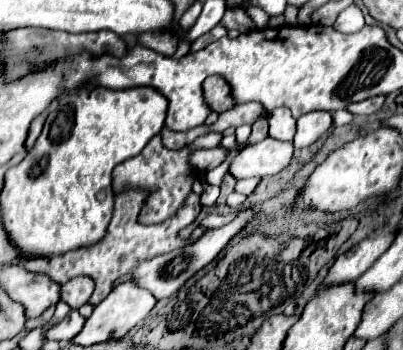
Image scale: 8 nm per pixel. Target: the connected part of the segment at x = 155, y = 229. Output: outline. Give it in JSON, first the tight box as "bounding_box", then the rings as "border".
{"bounding_box":[17,190,199,304],"border":[[[133,190],[133,192],[125,192],[125,194],[117,194],[115,196],[115,212],[113,212],[113,220],[109,224],[109,234],[91,250],[73,250],[73,254],[63,254],[61,258],[35,258],[33,262],[17,262],[21,266],[25,266],[31,272],[45,272],[49,274],[55,282],[65,284],[67,280],[75,278],[75,276],[91,276],[97,284],[93,296],[91,296],[91,304],[99,304],[101,300],[105,300],[105,296],[111,292],[113,282],[121,276],[125,276],[127,272],[131,272],[135,266],[139,266],[141,262],[149,260],[151,256],[159,256],[159,254],[167,254],[171,250],[175,250],[179,246],[177,238],[179,238],[179,230],[185,228],[187,224],[191,224],[199,210],[199,196],[197,194],[189,194],[189,202],[185,202],[185,206],[177,212],[177,216],[169,218],[163,224],[155,224],[155,226],[143,226],[137,222],[139,210],[145,202],[145,192],[141,190]]]}

